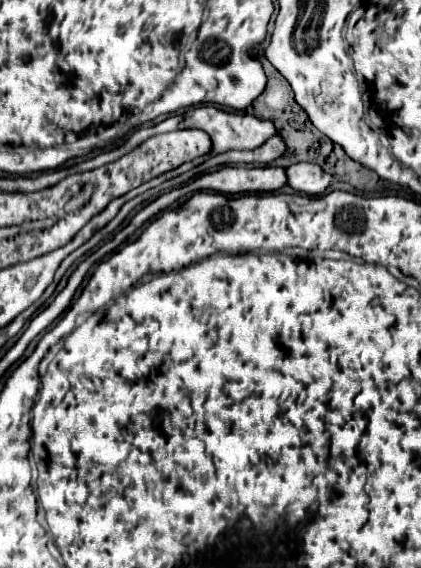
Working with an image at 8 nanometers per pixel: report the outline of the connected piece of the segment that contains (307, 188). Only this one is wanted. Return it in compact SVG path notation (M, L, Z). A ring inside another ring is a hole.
M296 163L288 167L286 173L288 173L288 185L306 195L322 195L332 183L332 175L324 173L314 163Z

